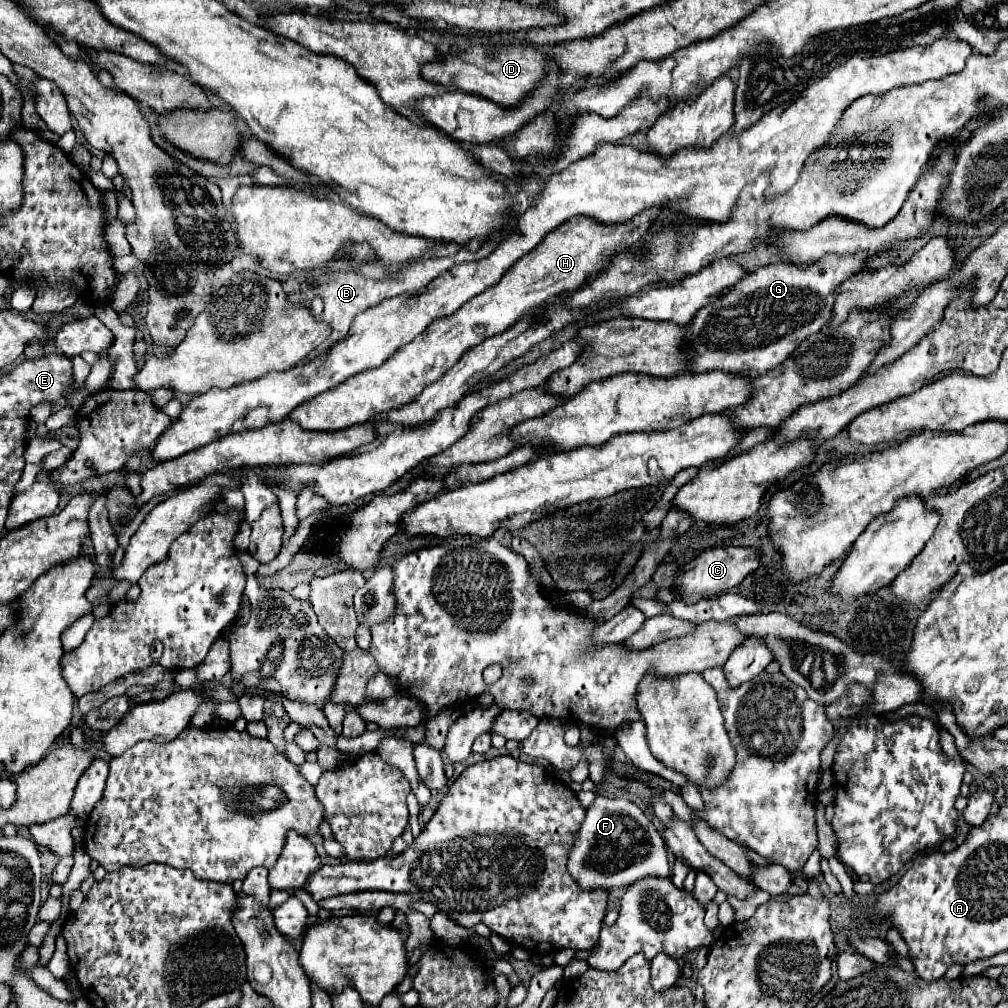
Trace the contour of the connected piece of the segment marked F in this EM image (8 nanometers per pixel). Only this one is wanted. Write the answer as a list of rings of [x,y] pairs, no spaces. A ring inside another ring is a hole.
[[[597,795],[587,807],[583,825],[579,827],[577,835],[573,835],[567,871],[585,891],[627,887],[633,881],[649,875],[669,877],[667,849],[655,825],[635,803],[629,799],[609,799]]]

